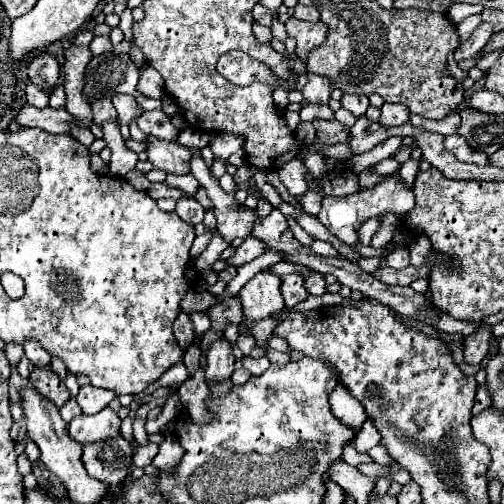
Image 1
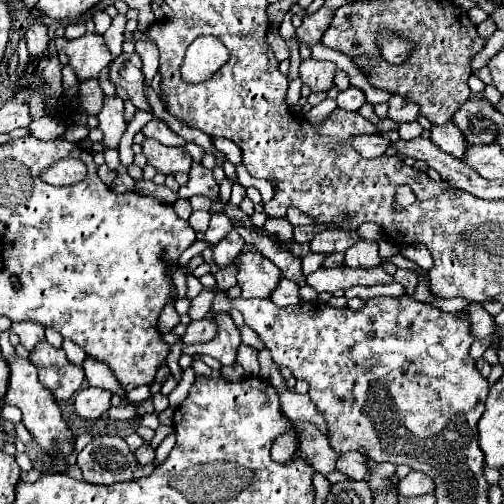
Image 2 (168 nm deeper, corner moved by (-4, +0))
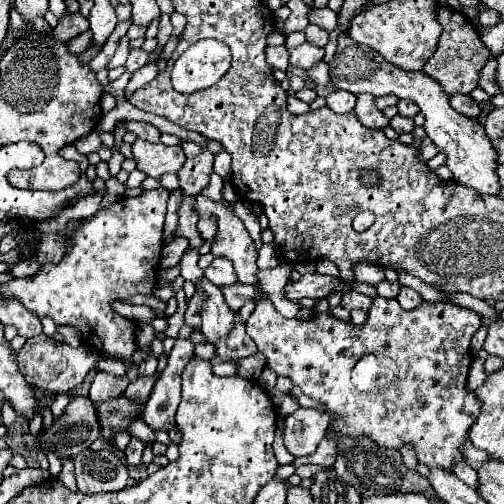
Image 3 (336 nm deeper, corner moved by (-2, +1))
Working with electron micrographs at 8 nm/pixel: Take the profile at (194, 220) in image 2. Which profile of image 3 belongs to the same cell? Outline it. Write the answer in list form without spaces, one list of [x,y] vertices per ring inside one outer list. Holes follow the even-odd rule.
[[[175,238],[169,244],[164,245],[159,267],[161,269],[169,269],[178,264],[185,250],[189,246],[189,241],[186,238]]]

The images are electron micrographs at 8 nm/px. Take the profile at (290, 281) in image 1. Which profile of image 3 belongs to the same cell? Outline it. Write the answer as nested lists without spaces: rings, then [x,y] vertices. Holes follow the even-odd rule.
[[[232,284],[232,286],[226,286],[222,288],[222,294],[226,298],[226,304],[238,312],[246,302],[262,302],[268,298],[268,294],[262,290],[262,288],[254,288],[254,286],[246,286],[246,284]]]

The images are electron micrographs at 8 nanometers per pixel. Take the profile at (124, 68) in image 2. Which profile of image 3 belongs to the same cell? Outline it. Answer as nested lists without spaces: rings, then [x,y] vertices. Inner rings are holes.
[[[130,50],[124,68],[126,68],[126,72],[134,74],[136,70],[140,70],[146,64],[146,60],[148,60],[148,52],[144,52],[144,50]]]

